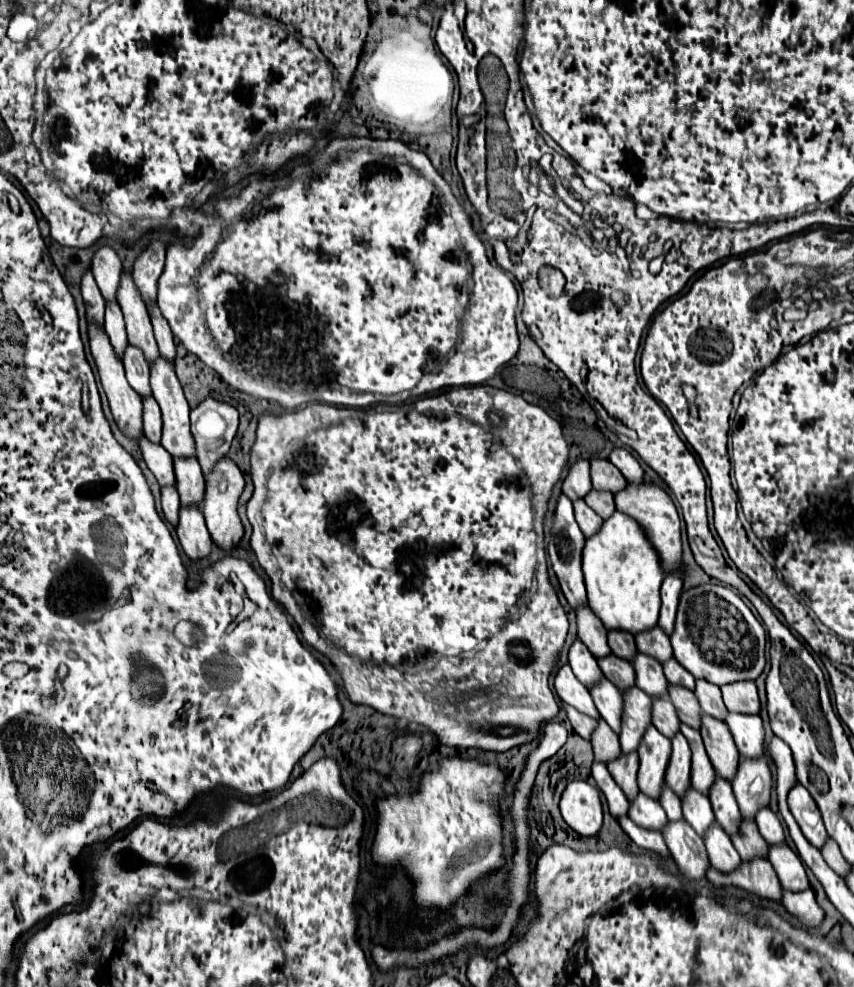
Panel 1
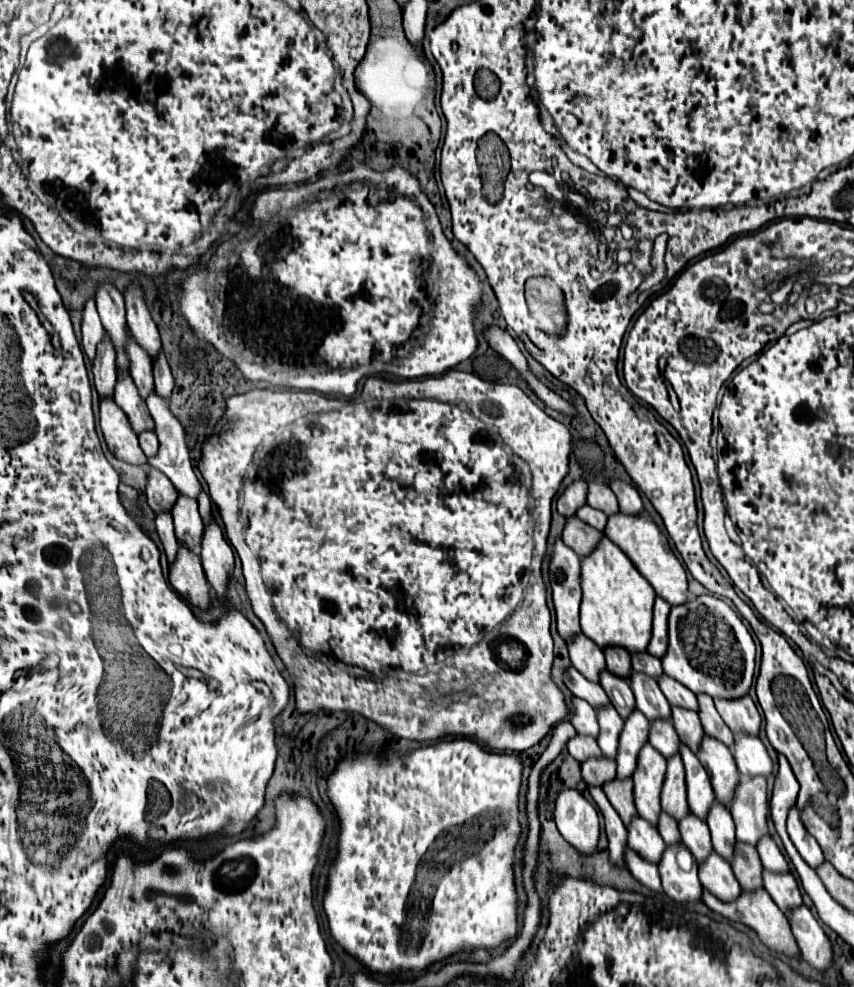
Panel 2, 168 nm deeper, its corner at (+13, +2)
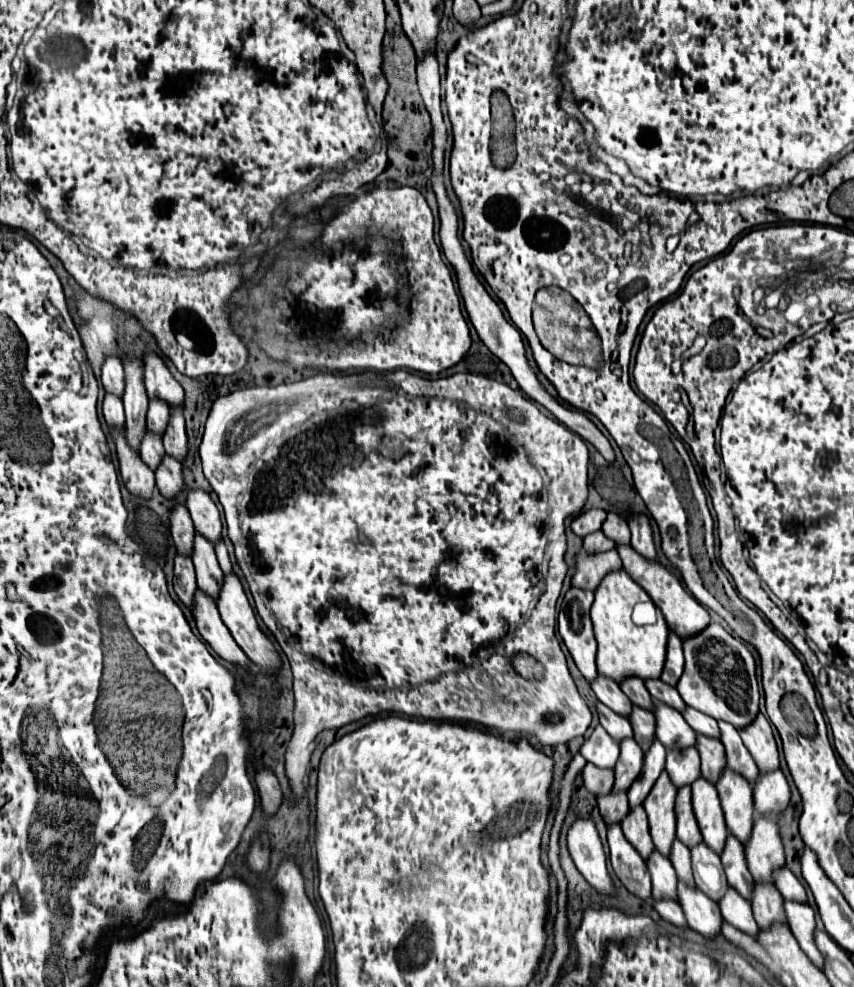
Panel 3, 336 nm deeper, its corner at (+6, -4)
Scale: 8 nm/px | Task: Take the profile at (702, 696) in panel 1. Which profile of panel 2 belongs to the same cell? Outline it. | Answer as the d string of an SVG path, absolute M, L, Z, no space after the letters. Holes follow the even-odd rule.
M697 695L699 697L699 717L701 717L701 723L703 723L703 729L709 737L715 737L717 741L725 743L727 747L733 747L733 733L731 729L725 725L725 721L719 717L715 705L713 705L713 699L707 697L707 695Z

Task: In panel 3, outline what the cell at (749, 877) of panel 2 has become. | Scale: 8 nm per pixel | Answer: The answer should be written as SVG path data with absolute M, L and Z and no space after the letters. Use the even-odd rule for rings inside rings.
M764 881L764 883L756 883L754 885L754 891L752 891L752 911L754 911L754 919L758 923L758 927L768 927L772 925L774 921L784 921L786 923L786 917L784 917L784 911L782 911L782 895L778 893L778 889Z

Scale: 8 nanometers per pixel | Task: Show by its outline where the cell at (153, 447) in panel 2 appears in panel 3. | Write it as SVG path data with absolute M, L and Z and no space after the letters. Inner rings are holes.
M164 455L158 469L156 469L156 487L168 499L174 499L178 493L184 491L182 479L182 465L172 455Z

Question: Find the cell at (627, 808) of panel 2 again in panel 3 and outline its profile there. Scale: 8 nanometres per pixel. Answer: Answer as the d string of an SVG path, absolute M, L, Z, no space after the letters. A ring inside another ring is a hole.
M638 805L636 809L630 809L630 813L620 821L622 831L626 835L626 839L630 843L634 843L634 847L638 849L638 853L648 859L650 851L654 849L654 843L650 839L650 831L648 831L648 819L646 819L646 811L642 805Z

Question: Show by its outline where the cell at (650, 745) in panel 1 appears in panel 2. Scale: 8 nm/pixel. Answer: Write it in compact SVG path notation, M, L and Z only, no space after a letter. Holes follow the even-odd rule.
M647 743L639 755L639 765L633 775L633 783L635 783L635 805L639 817L649 821L651 825L657 825L659 821L661 813L659 795L665 781L665 771L667 771L665 757Z

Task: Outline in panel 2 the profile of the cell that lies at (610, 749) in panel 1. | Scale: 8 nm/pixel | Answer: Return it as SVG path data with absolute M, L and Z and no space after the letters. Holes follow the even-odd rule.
M601 757L599 761L585 761L581 765L581 771L585 783L591 787L601 787L617 777L617 765L607 757Z

